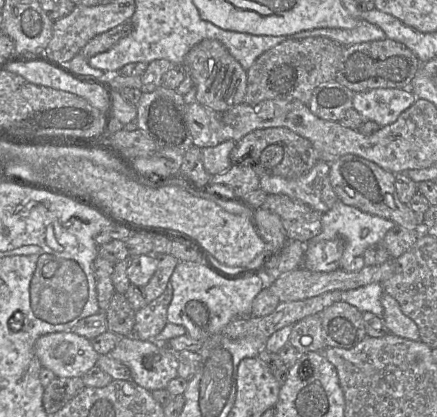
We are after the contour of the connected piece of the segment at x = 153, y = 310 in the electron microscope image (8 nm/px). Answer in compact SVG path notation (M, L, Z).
M168 285L158 298L135 312L133 336L142 341L153 341L168 322L167 310L172 297L173 290Z

